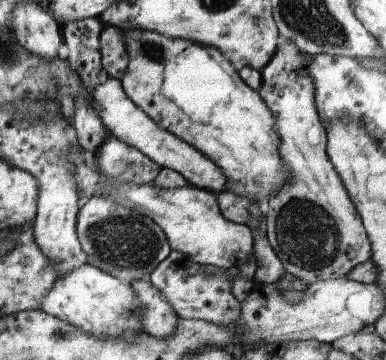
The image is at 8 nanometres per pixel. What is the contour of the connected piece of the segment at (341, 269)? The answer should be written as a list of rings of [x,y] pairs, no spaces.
[[[279,41],[273,56],[260,70],[261,80],[257,92],[273,115],[274,128],[280,140],[278,155],[284,167],[292,173],[292,180],[290,177],[278,191],[269,195],[263,205],[266,239],[284,272],[302,280],[306,285],[345,277],[353,267],[370,260],[370,242],[363,223],[326,153],[326,130],[314,107],[314,88],[306,71],[308,60],[290,41]]]

